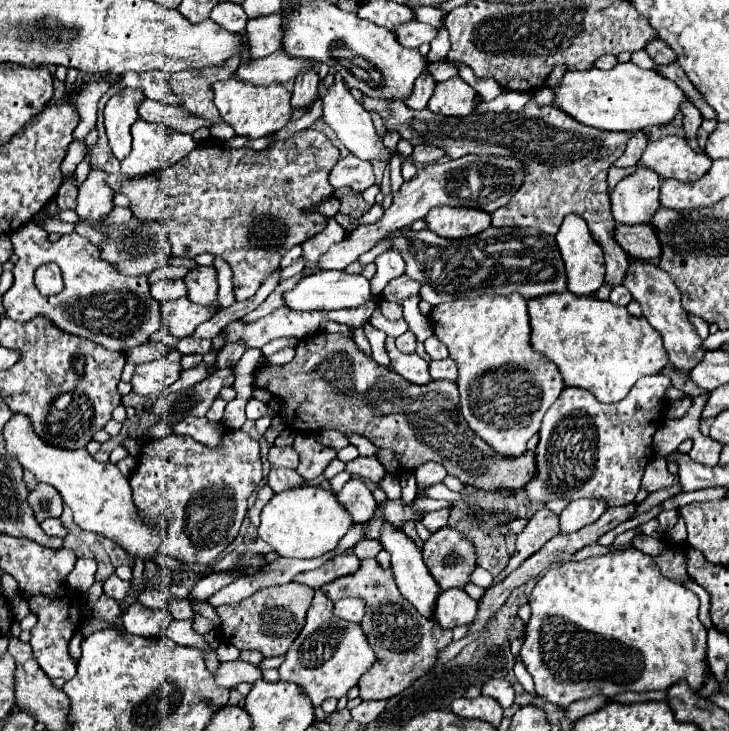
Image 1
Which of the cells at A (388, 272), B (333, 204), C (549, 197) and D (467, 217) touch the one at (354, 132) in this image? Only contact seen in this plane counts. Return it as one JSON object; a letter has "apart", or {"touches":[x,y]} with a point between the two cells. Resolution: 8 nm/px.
{"A":"apart","B":"apart","C":{"touches":[365,108]},"D":"apart"}

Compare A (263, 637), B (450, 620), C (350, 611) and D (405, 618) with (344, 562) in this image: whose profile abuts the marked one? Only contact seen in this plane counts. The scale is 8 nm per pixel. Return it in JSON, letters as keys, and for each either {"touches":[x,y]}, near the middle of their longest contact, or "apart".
{"A":{"touches":[304,584]},"B":"apart","C":"apart","D":{"touches":[342,576]}}

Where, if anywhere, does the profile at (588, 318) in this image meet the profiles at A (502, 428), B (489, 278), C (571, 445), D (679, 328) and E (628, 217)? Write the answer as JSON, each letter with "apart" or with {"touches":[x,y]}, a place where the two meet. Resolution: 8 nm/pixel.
{"A":{"touches":[538,351]},"B":{"touches":[547,294]},"C":{"touches":[611,402]},"D":{"touches":[660,336]},"E":"apart"}

